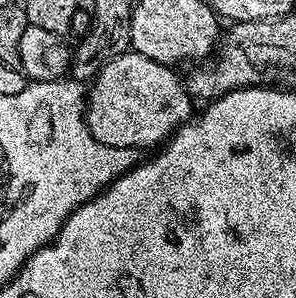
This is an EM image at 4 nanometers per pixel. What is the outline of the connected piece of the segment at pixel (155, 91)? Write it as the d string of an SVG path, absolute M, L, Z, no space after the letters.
M130 49L124 55L109 60L90 84L89 94L85 99L85 118L89 133L101 145L110 147L144 149L143 147L158 148L166 143L175 134L175 130L193 115L193 100L187 91L187 84L175 71L178 70L174 66L158 63L153 61L153 57L145 57Z

